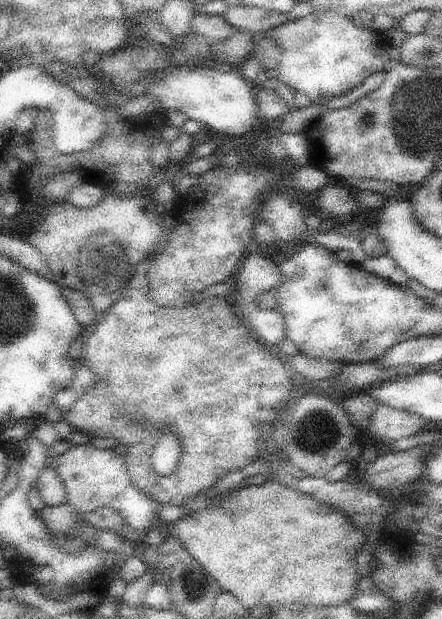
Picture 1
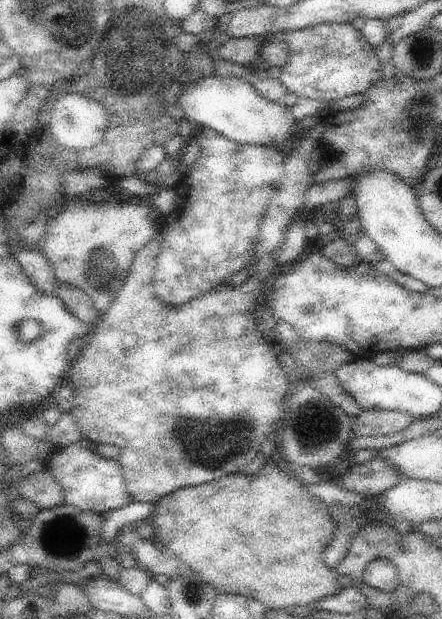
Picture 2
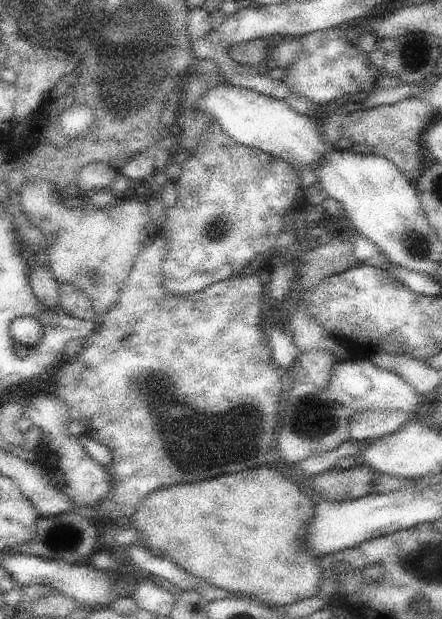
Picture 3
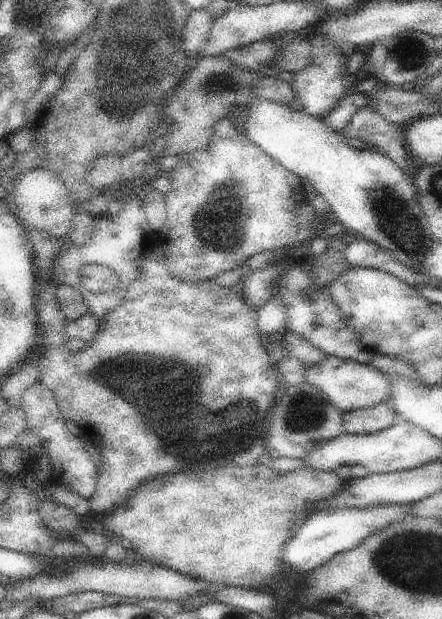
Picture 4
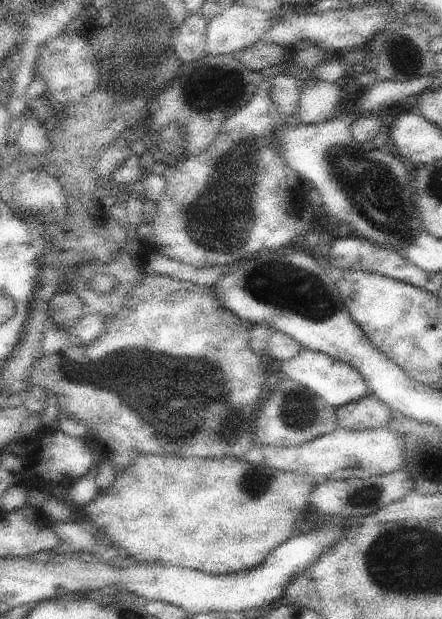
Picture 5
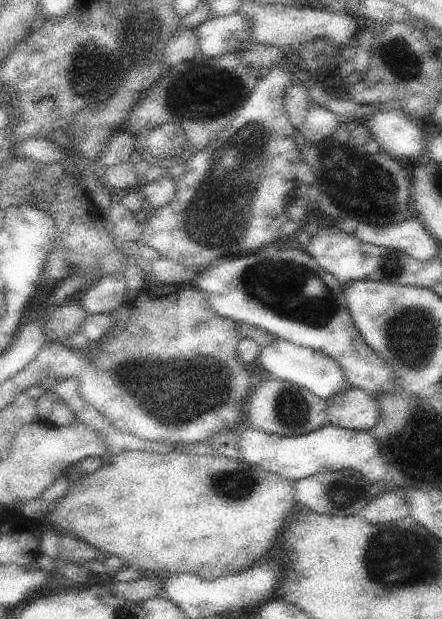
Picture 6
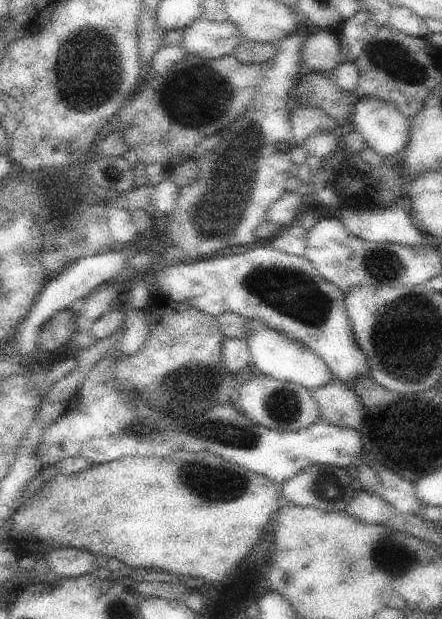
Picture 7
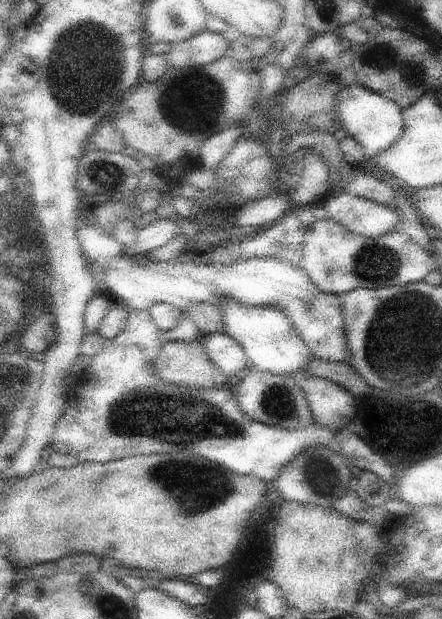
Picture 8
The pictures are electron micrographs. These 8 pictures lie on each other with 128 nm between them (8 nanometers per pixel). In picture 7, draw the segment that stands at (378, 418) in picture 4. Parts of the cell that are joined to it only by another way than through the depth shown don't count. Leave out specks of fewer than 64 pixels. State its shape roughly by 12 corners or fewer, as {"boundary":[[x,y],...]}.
{"boundary":[[338,377],[312,396],[322,420],[358,430],[360,397]]}

